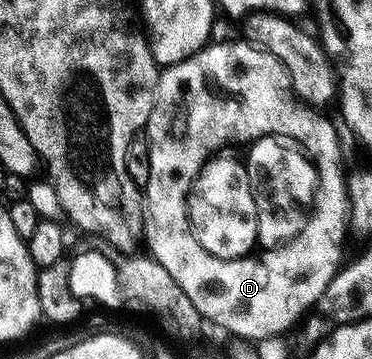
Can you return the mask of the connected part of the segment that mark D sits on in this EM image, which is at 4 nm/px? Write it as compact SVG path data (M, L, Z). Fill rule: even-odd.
M243 40L215 42L178 64L163 67L156 79L154 104L146 127L146 181L142 186L143 241L146 250L148 246L147 253L158 264L162 264L162 268L174 276L174 284L178 284L186 296L190 296L201 319L208 321L209 318L214 325L229 330L229 335L261 340L283 335L296 321L299 323L305 317L303 314L307 312L308 306L309 310L315 307L322 292L326 292L326 284L330 284L340 269L340 257L344 254L344 230L346 234L346 223L349 221L346 172L340 168L342 157L331 117L323 118L319 109L297 98L291 76L274 55ZM271 134L292 137L316 167L318 185L307 222L296 237L275 249L261 249L257 258L245 256L228 261L215 258L199 243L188 219L188 194L192 185L209 159L223 151L220 150L223 146L231 142L251 144Z

